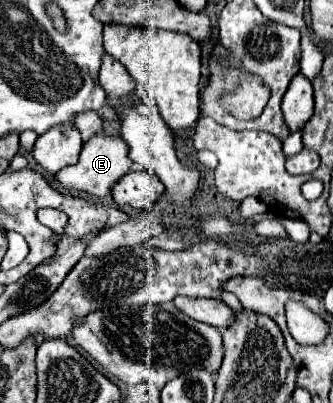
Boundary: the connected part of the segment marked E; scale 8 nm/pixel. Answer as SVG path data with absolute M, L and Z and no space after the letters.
M99 134L91 138L89 142L83 144L79 162L75 166L63 168L55 178L61 188L65 190L77 190L77 192L87 192L91 196L107 196L113 190L113 184L117 184L129 170L131 170L131 160L127 158L127 144L123 142L121 136L107 136Z

